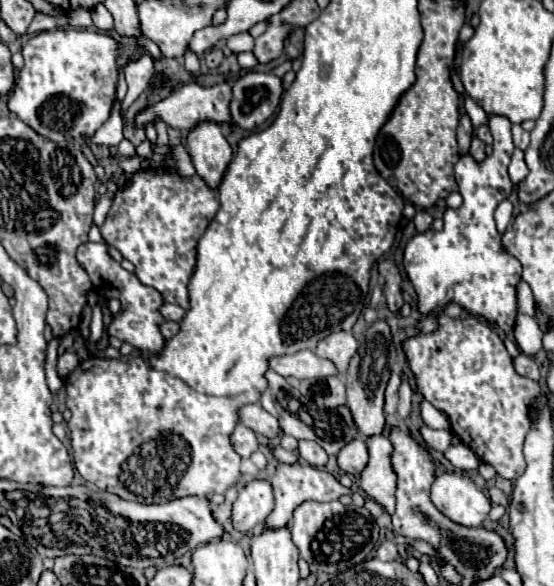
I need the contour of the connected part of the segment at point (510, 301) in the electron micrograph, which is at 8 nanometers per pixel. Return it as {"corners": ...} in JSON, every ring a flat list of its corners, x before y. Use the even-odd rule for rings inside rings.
{"corners":[[488,115,488,127,490,127,492,137,494,137,494,143,492,143,494,151,492,151,492,155,486,157,486,159,480,163,480,167,464,167,464,157,460,157,460,161,456,163,456,183,458,183,458,187,460,187,460,195,462,195,464,203,462,203,458,209,446,209,446,213,444,213,444,231,432,231,432,229,430,229,430,231,426,231,426,233,418,233,416,237,412,237,412,239,408,241,408,245,406,245,406,249,404,249,404,269,406,269,406,273,408,273,408,277,410,277,412,285,414,285,414,289,416,289,416,293,418,293,418,305,420,305,420,311,422,311,422,313,442,313,450,301,456,301,458,305,462,305,462,307,464,307,466,311,470,311,472,315,484,317,484,319,488,319,488,321,494,321,506,335,510,335,510,333,512,333,512,327,514,327,514,321,516,321,516,285,518,285,518,281,520,281,522,267,520,267,520,263,518,263,516,257,508,255,508,253,502,249,500,233,498,233,496,221,494,221,494,209,496,209,496,205,498,205,502,199,506,199,506,197,512,193,512,187,514,187,512,181,510,181,510,177,508,177,508,161,510,161,512,151,514,151,512,133,510,133,512,123,510,123,504,115]]}

